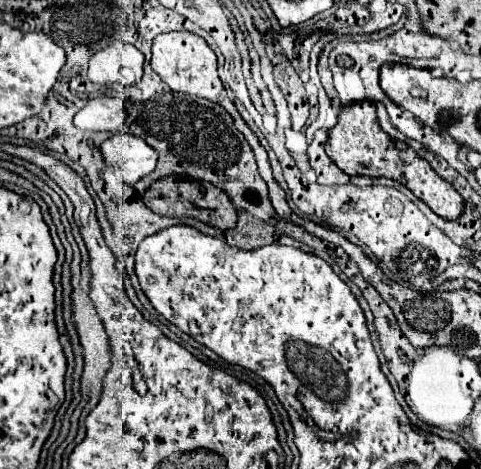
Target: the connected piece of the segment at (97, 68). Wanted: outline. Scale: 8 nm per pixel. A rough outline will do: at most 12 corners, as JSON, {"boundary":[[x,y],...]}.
{"boundary":[[117,40],[93,54],[95,84],[135,84],[143,54]]}

